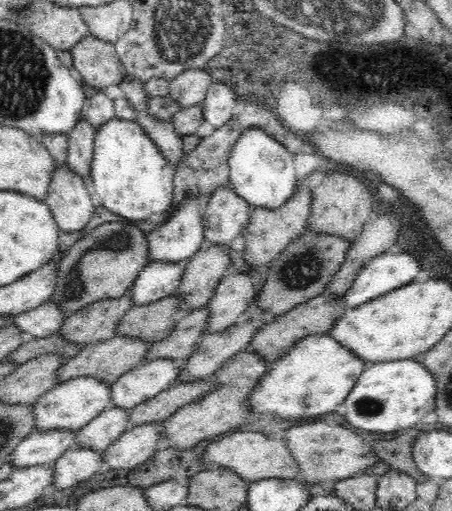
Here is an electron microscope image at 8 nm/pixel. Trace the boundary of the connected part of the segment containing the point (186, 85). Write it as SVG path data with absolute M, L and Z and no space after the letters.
M187 69L170 81L169 94L181 108L186 108L202 103L211 83L211 75L204 69Z

